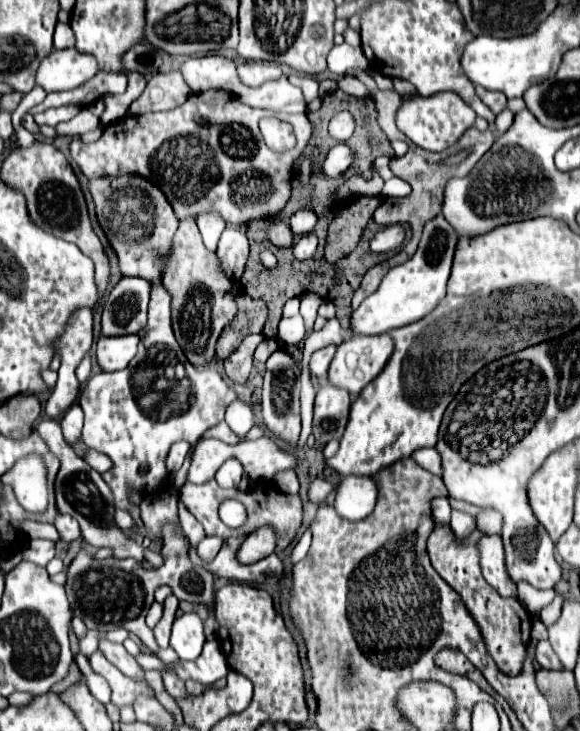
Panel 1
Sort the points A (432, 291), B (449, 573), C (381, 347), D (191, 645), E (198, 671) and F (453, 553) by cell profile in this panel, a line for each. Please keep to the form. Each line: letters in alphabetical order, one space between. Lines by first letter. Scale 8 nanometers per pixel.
A
B F
C
D
E

